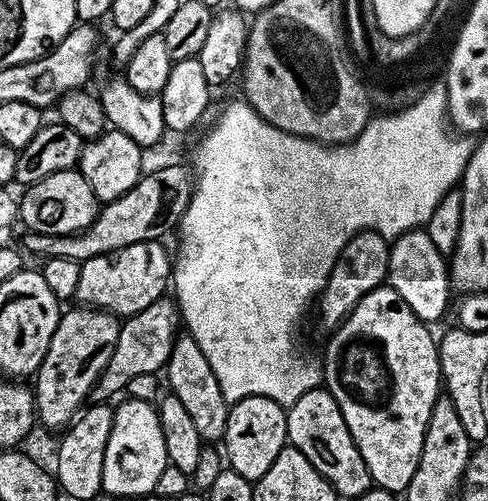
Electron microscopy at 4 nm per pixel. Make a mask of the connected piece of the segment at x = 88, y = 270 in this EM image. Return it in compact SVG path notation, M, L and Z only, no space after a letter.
M162 240L142 241L121 247L116 253L97 255L82 262L81 280L77 282L74 300L80 306L105 309L120 319L145 311L149 303L168 292L173 277L173 257L167 254Z

